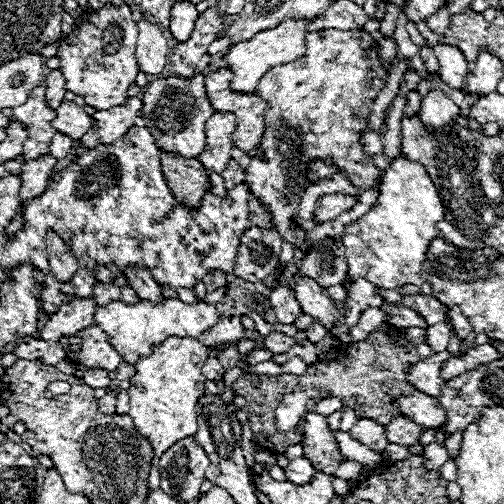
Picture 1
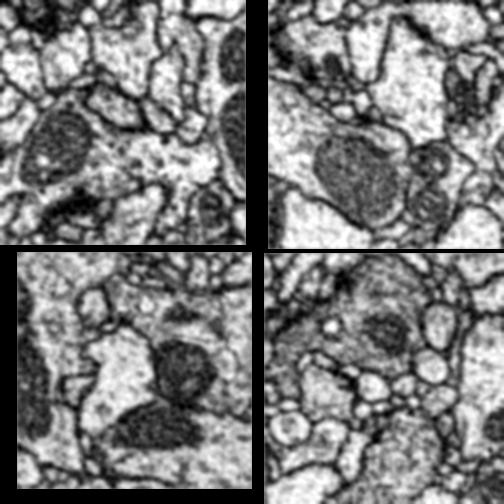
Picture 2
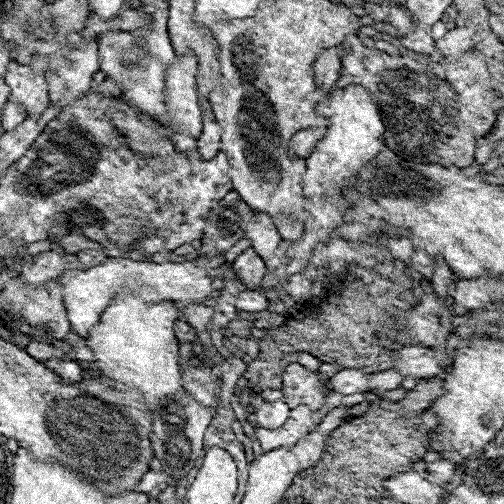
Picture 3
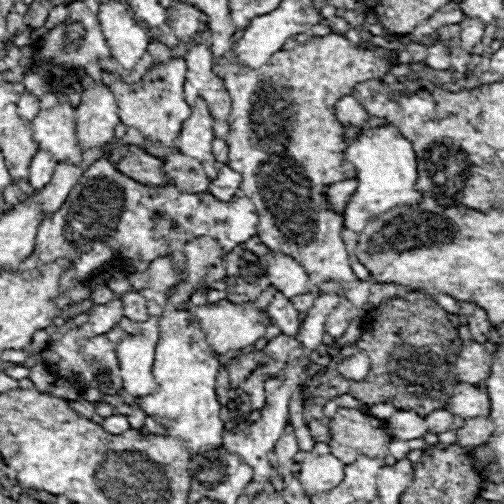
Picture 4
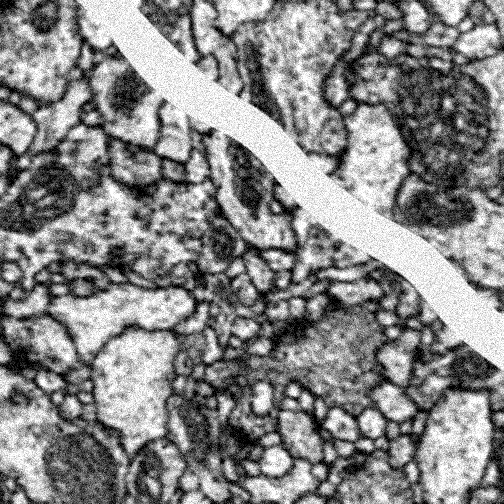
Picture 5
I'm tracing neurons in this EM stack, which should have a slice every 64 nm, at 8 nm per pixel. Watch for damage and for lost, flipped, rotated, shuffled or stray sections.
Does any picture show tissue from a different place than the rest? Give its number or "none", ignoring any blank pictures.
none

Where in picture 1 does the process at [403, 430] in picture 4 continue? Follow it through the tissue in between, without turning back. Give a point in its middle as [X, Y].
[366, 431]

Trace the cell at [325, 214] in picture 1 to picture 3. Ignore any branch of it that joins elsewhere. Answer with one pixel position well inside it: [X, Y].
[304, 141]

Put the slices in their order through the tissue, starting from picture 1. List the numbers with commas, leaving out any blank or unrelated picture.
1, 5, 3, 2, 4

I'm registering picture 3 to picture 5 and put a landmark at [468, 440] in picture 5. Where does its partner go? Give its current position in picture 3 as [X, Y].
[488, 394]

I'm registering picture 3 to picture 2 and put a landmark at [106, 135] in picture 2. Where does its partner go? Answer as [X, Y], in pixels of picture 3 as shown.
[119, 149]

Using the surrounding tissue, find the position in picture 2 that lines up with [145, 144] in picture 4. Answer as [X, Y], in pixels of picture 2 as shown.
[113, 81]

